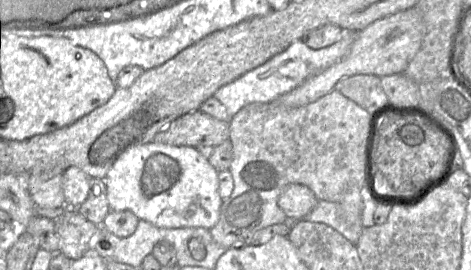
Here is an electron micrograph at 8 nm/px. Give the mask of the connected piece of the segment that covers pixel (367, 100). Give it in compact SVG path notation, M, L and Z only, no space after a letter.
M376 75L345 77L336 83L334 89L367 110L370 115L390 104L381 86L381 79Z

